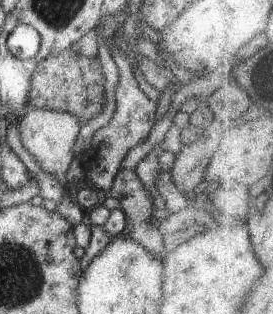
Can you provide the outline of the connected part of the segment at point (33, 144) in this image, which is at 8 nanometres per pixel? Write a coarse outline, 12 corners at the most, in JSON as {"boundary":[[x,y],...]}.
{"boundary":[[32,107],[18,128],[38,166],[67,185],[81,126],[69,112]]}

